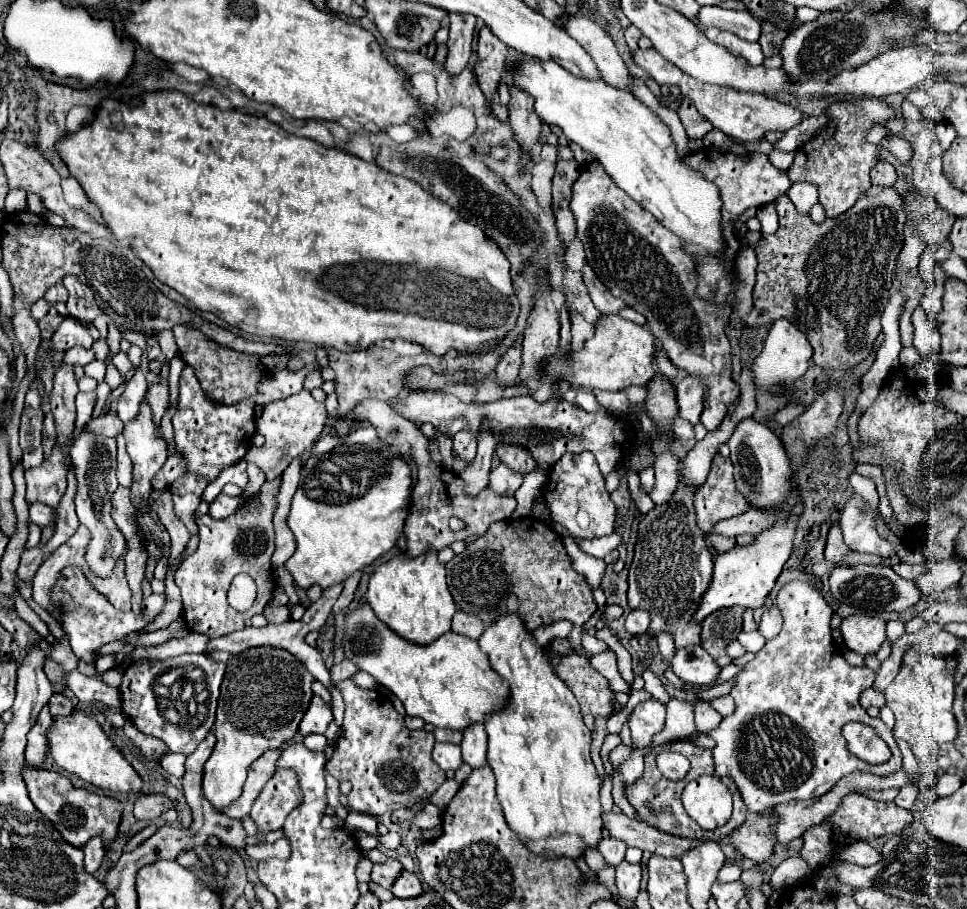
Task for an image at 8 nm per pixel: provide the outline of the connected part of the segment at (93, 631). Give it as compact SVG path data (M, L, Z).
M66 567L60 573L56 583L52 585L50 599L52 599L52 609L60 611L60 619L56 619L56 621L60 623L64 633L70 637L70 647L72 647L74 655L78 659L84 659L84 661L94 661L94 651L102 643L122 639L130 631L146 629L162 613L162 609L166 605L166 593L160 593L160 595L152 593L150 597L146 597L142 601L142 613L140 615L136 615L132 611L122 613L122 611L114 609L112 603L92 587L92 583L86 579L86 575L82 573L80 567Z

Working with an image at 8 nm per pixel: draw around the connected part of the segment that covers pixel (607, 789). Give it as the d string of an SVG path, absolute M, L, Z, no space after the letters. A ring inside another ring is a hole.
M608 774L604 775L604 779L602 779L602 787L600 790L600 802L603 813L609 813L612 811L612 807L614 804L611 793L612 787L613 784L611 781L611 776Z

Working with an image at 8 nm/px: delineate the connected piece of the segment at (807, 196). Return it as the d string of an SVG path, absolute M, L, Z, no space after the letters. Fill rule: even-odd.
M794 183L786 195L796 205L800 215L808 215L810 209L818 203L818 191L812 183Z

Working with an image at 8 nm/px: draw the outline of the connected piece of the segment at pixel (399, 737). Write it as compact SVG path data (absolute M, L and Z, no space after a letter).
M350 679L336 687L344 695L346 715L332 759L326 763L326 771L340 783L352 783L352 791L348 795L350 809L380 817L430 799L430 795L446 779L444 771L432 759L434 735L424 729L410 731L392 701L376 689L356 687Z

